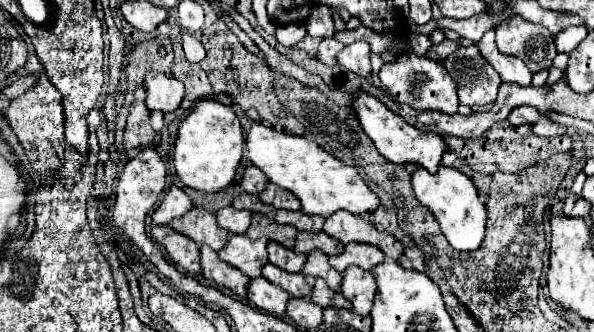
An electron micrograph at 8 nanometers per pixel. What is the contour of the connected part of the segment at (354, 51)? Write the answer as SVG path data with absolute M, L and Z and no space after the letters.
M356 41L348 47L344 47L336 55L336 61L338 61L338 65L356 73L358 77L368 77L372 71L372 67L370 67L370 45L364 41Z

